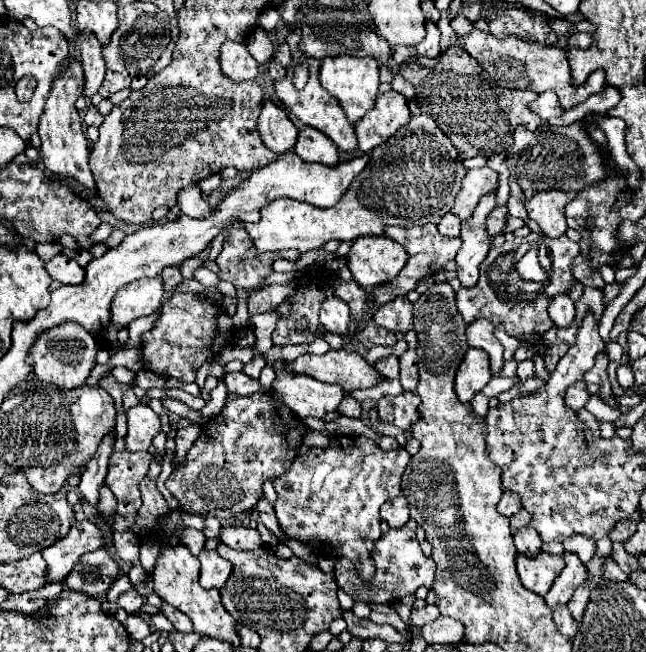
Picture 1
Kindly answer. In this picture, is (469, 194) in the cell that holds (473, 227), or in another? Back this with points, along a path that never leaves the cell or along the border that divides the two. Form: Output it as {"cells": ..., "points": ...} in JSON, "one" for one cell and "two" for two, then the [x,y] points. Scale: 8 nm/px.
{"cells":"two","points":[[461,221],[467,220],[470,216],[472,216],[482,196],[488,195],[490,192],[493,191],[497,191]]}

